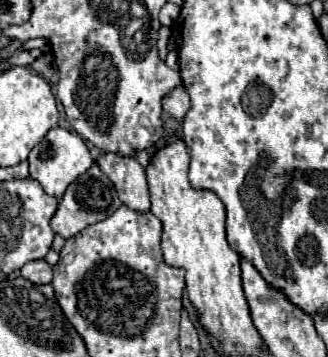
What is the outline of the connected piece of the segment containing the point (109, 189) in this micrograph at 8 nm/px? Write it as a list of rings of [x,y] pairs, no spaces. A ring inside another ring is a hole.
[[[91,165],[81,177],[77,177],[77,179],[67,187],[63,199],[59,201],[59,209],[57,209],[57,213],[53,215],[53,219],[51,219],[51,229],[53,229],[57,235],[69,239],[69,237],[77,235],[79,231],[83,231],[85,227],[89,227],[89,225],[93,225],[93,223],[103,221],[105,217],[113,215],[121,205],[123,205],[123,203],[119,201],[117,191],[115,191],[113,183],[109,181],[109,177],[105,177],[105,173],[103,173],[97,165]]]

